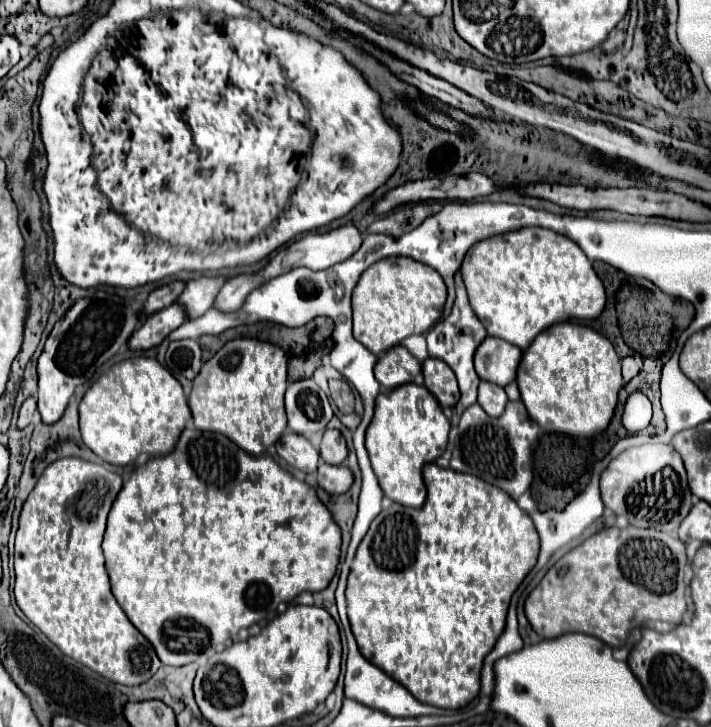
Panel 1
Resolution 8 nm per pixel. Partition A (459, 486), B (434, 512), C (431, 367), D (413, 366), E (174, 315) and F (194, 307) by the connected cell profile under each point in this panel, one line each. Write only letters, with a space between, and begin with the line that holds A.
A B
C
D
E
F

